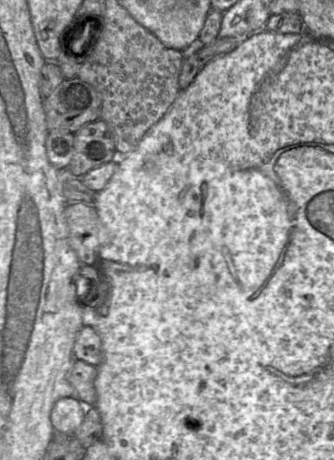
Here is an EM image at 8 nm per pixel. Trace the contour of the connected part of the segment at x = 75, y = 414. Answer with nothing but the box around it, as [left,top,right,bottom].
[50,397,86,435]

